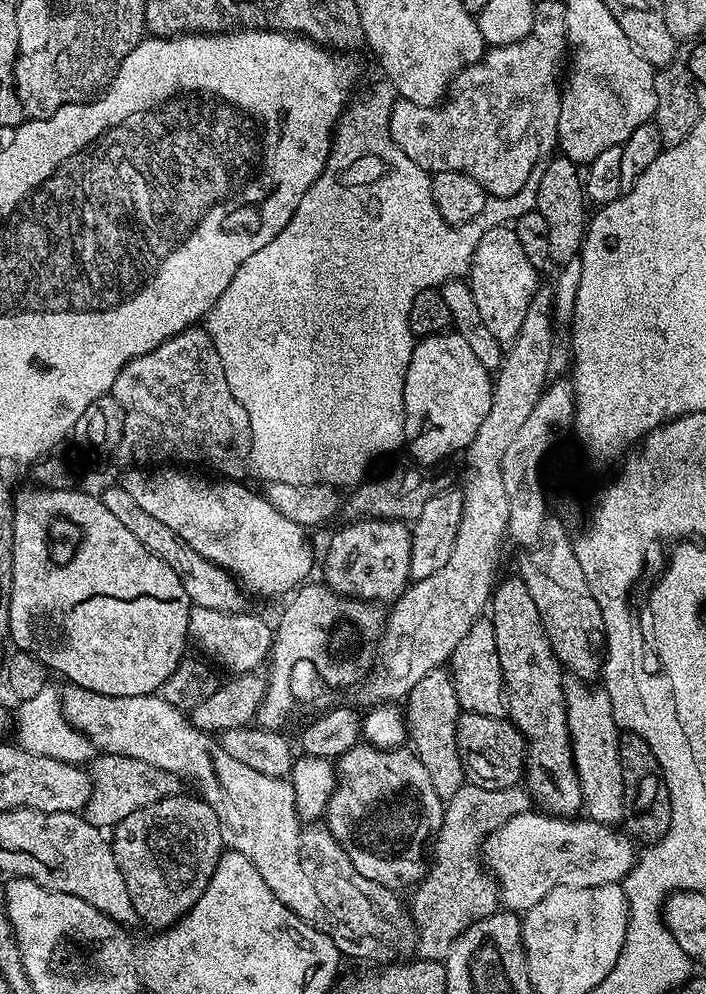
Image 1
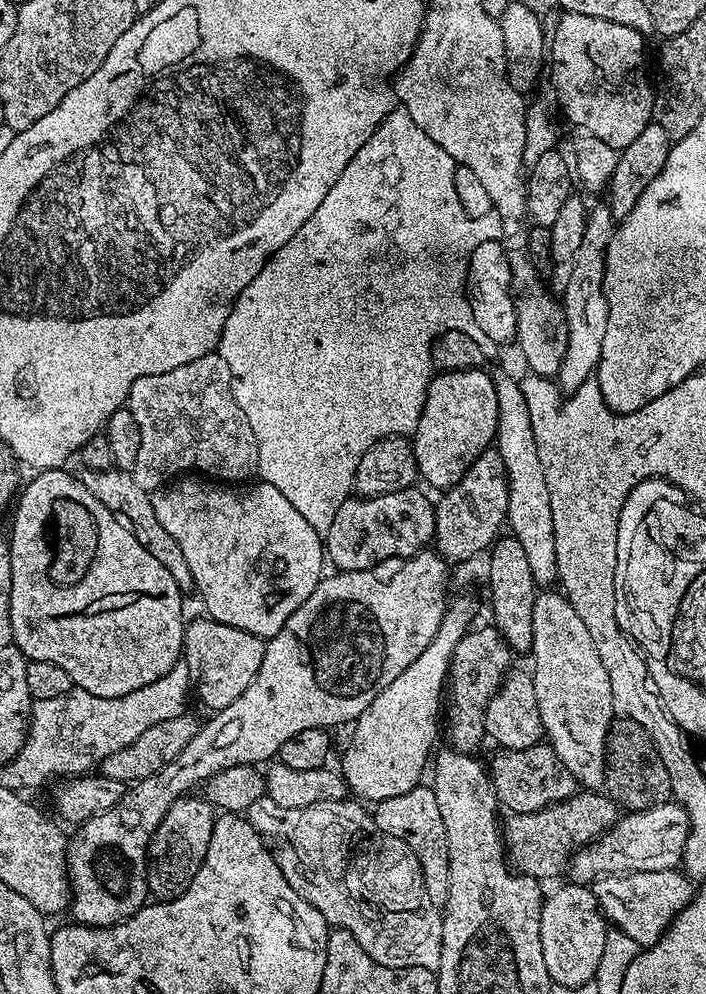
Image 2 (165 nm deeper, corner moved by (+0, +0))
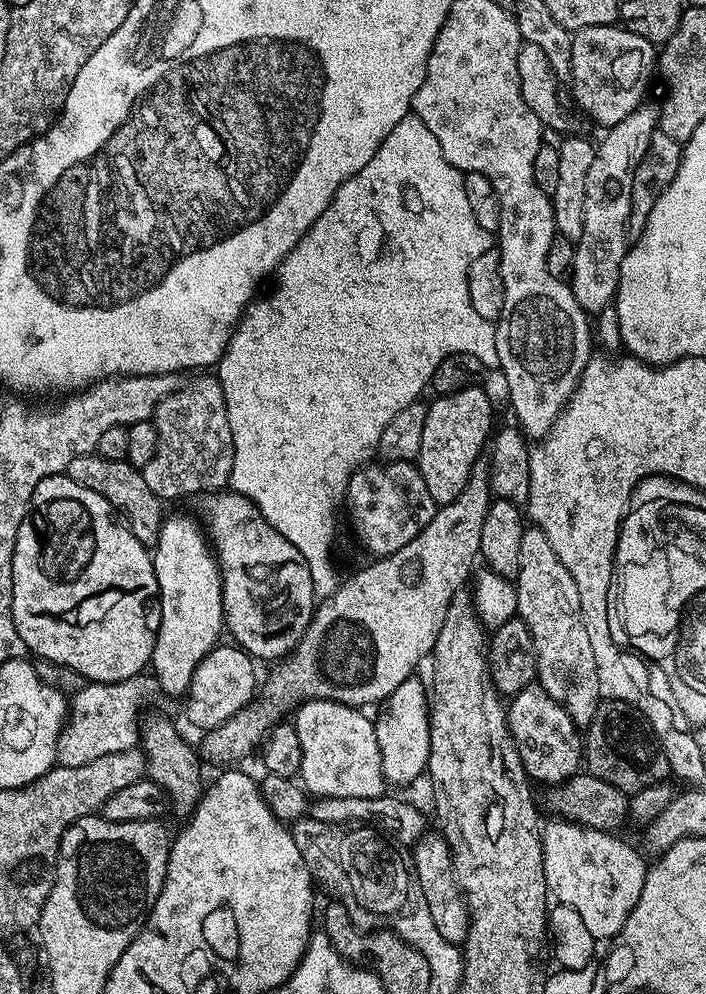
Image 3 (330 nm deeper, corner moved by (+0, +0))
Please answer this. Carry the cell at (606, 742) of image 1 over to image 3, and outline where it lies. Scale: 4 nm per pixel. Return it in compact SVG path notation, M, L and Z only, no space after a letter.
M535 526L525 527L522 534L522 555L518 558L518 574L514 578L518 606L516 616L526 622L530 638L536 647L536 680L544 687L546 694L570 714L576 727L584 730L598 710L600 687L598 666L590 646L590 637L582 622L578 586L570 578L570 570L562 566L562 558L554 554L550 538Z

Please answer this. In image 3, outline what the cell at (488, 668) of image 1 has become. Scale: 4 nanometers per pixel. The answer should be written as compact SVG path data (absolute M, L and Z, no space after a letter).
M534 682L518 690L518 694L507 701L506 707L508 729L529 781L543 786L563 784L581 771L584 758L581 729L576 727L570 714L566 714L566 710L562 710L562 706L558 706L550 694L546 694L540 683Z

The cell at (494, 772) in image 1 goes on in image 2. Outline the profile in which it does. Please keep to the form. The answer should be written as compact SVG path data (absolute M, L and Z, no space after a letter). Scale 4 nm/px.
M541 742L529 748L516 750L505 748L497 751L492 764L487 765L488 775L492 781L492 788L496 792L496 799L501 805L509 809L509 813L541 812L552 804L568 800L575 796L578 785L574 774L562 766L562 758L554 754L551 744Z

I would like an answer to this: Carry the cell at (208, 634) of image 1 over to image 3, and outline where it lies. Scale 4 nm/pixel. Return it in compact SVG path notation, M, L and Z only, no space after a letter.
M231 643L223 644L210 649L206 658L198 662L194 670L194 678L186 693L188 720L194 727L200 728L199 730L222 726L222 722L234 718L234 714L238 714L243 708L253 703L258 692L255 668L257 665L253 657L239 646L233 646Z

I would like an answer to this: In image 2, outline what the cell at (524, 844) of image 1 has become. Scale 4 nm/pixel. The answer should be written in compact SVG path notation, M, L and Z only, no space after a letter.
M669 802L650 810L621 815L616 825L580 848L570 861L573 884L591 885L605 876L625 876L627 872L679 869L684 859L686 838L690 834L690 818L681 804Z

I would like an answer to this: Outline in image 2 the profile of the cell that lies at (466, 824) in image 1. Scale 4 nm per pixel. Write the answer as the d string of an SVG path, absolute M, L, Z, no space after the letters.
M600 790L577 791L575 796L552 804L541 812L518 812L509 815L502 824L506 859L515 871L526 876L533 876L534 879L541 882L547 882L547 880L554 879L555 876L562 875L563 872L565 875L572 855L578 849L585 848L591 840L597 840L601 834L609 832L616 825L616 821L620 819L621 815L621 809L616 801Z

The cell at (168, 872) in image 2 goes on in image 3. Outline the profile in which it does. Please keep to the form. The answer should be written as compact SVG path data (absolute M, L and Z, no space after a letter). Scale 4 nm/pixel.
M156 712L148 721L139 725L138 747L144 753L147 779L153 780L164 792L167 803L181 818L192 815L198 802L204 796L206 780L200 777L201 757L197 749L192 748L180 737L180 732L163 716Z

